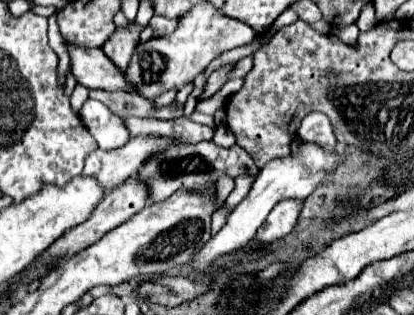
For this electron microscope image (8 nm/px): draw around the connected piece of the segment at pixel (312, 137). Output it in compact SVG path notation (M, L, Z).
M308 113L298 129L298 137L302 141L314 141L322 147L326 147L328 151L336 151L336 137L332 133L332 125L328 121L326 115L322 113Z

